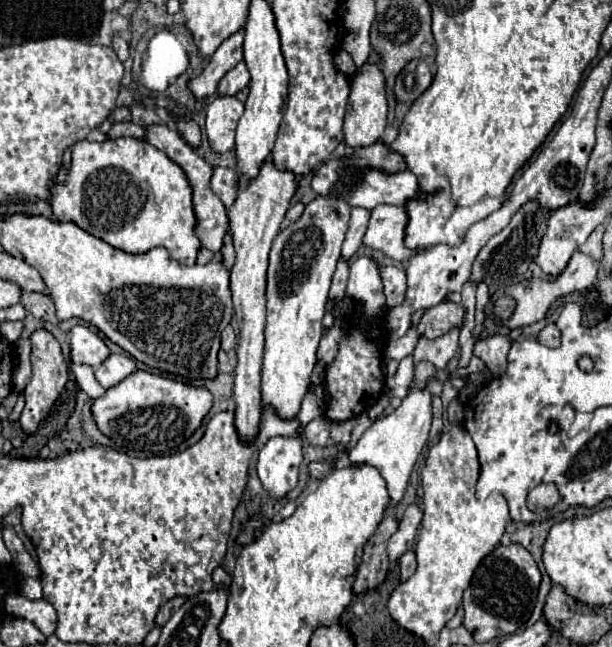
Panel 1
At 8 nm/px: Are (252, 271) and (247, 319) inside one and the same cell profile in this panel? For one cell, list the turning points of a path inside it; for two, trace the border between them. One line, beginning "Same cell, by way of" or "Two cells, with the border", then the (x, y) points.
Same cell, by way of (251, 295)

